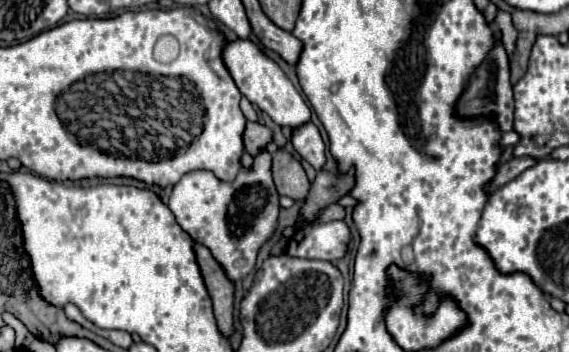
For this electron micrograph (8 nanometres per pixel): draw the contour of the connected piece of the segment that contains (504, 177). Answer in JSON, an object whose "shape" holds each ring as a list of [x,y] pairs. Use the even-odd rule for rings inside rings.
{"shape":[[[513,158],[513,160],[509,160],[509,162],[497,166],[497,172],[495,172],[493,180],[485,184],[485,192],[493,192],[493,190],[501,188],[503,184],[511,182],[517,174],[521,174],[525,168],[529,168],[529,166],[533,166],[533,164],[535,164],[533,158]]]}

